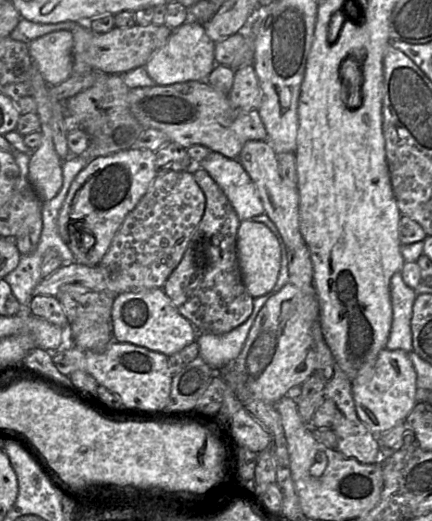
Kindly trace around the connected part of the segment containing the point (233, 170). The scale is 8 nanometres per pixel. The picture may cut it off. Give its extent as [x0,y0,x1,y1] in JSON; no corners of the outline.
[195,151,265,221]

